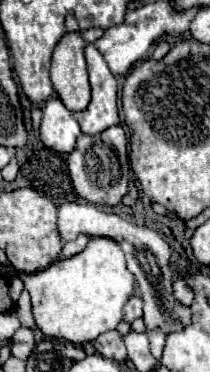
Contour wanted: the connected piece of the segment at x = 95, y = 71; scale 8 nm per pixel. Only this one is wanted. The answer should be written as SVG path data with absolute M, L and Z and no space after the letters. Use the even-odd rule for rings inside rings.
M86 44L86 62L92 86L92 100L90 106L84 112L76 112L74 118L84 134L94 136L118 124L118 110L116 110L118 82L112 76L104 56L98 52L98 48L94 48L94 44Z

